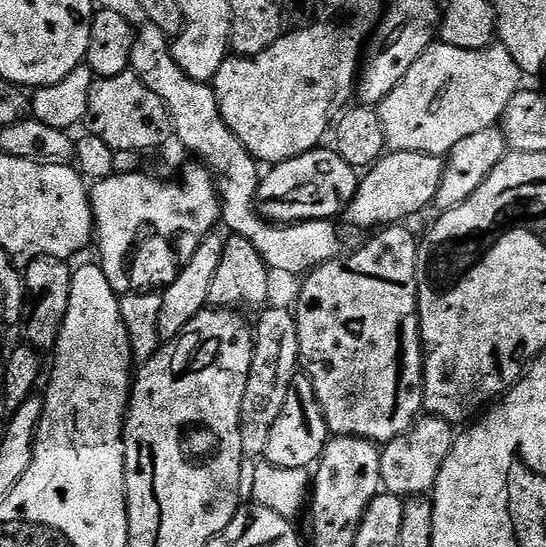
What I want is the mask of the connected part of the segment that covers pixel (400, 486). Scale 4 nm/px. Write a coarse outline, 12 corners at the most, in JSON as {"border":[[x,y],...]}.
{"border":[[430,414],[383,444],[387,494],[428,495],[457,432]]}

